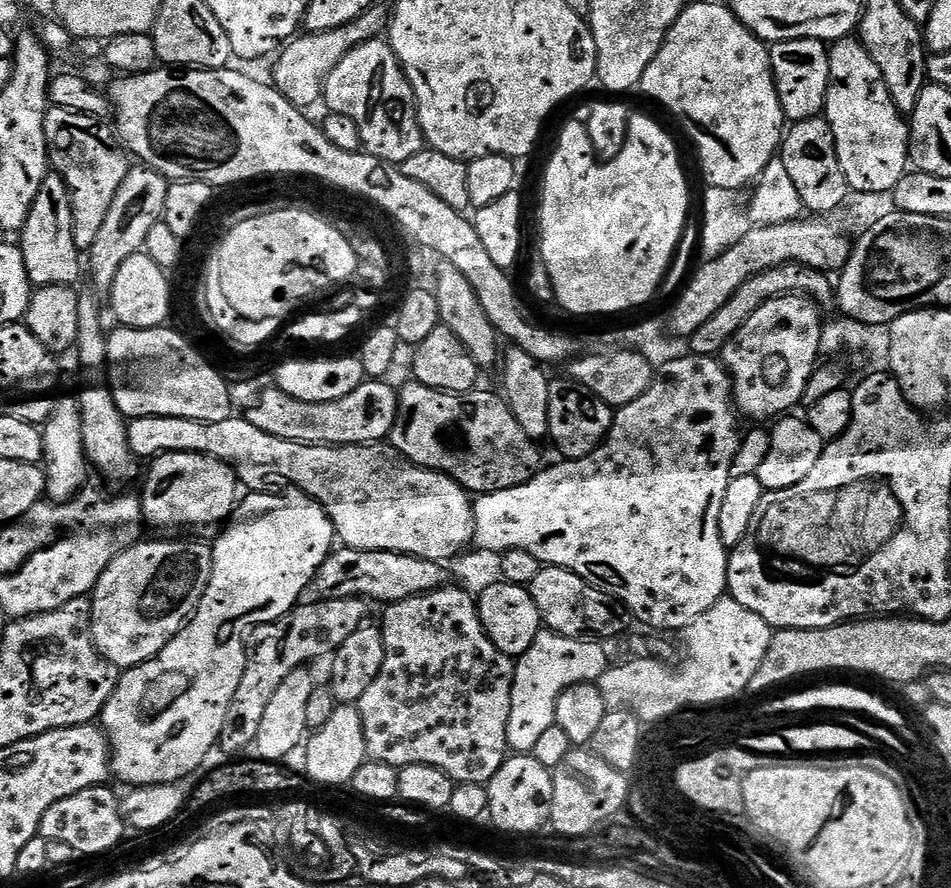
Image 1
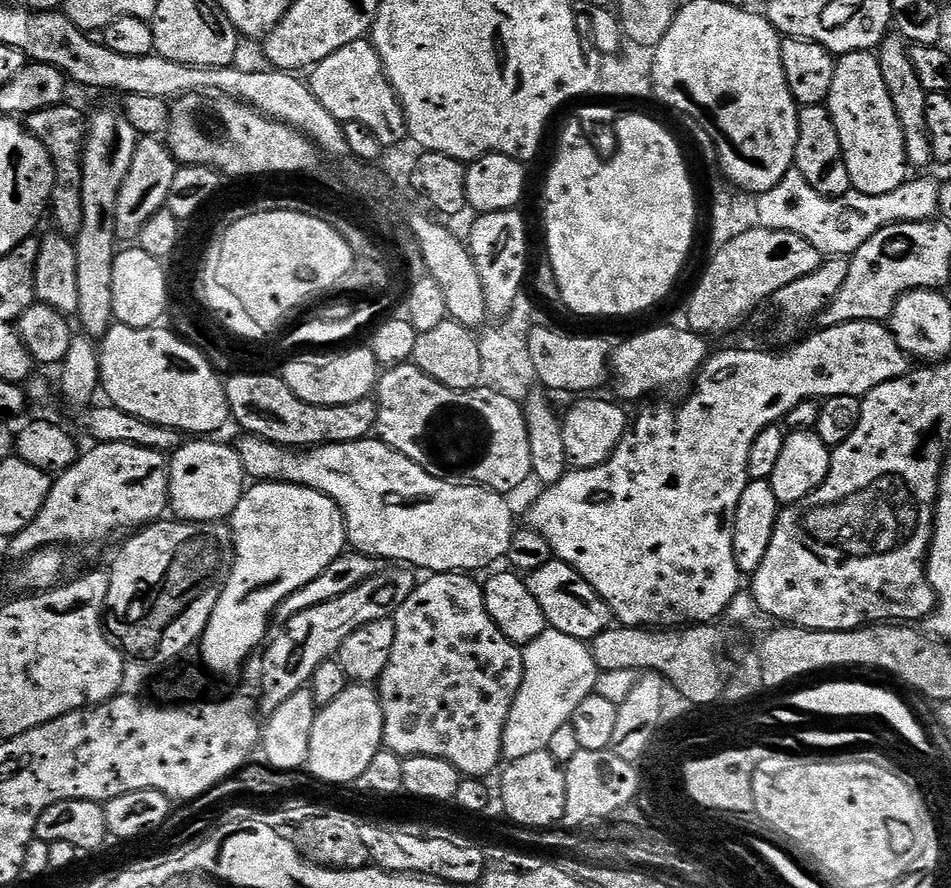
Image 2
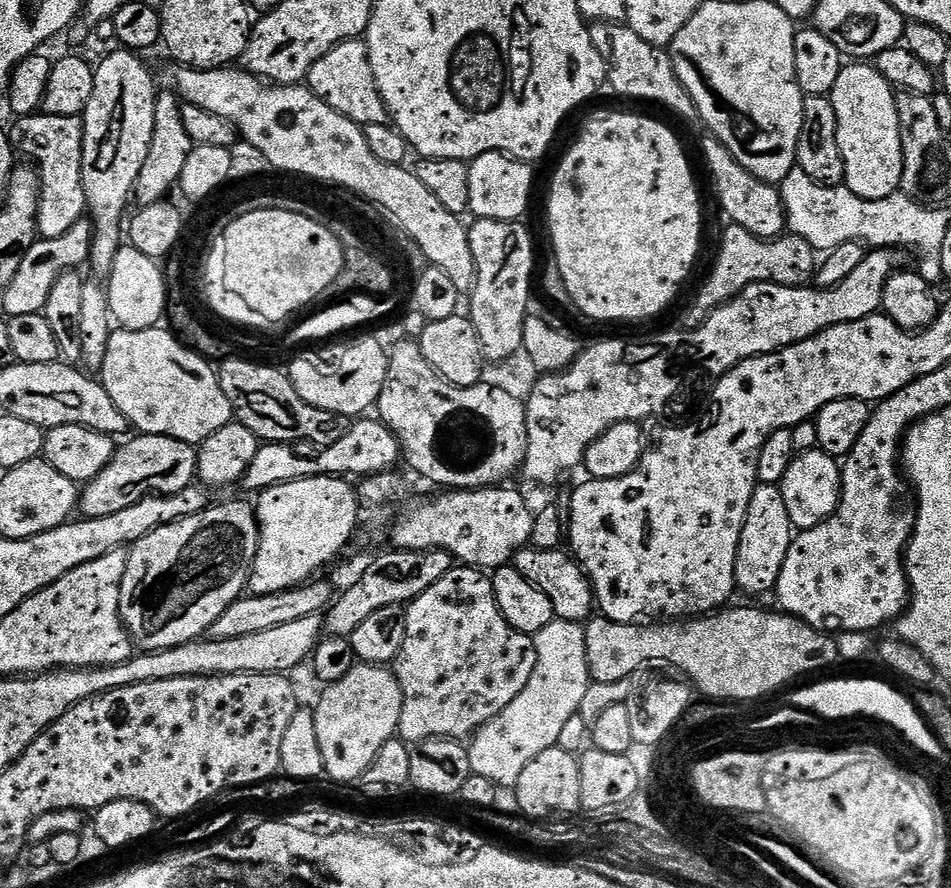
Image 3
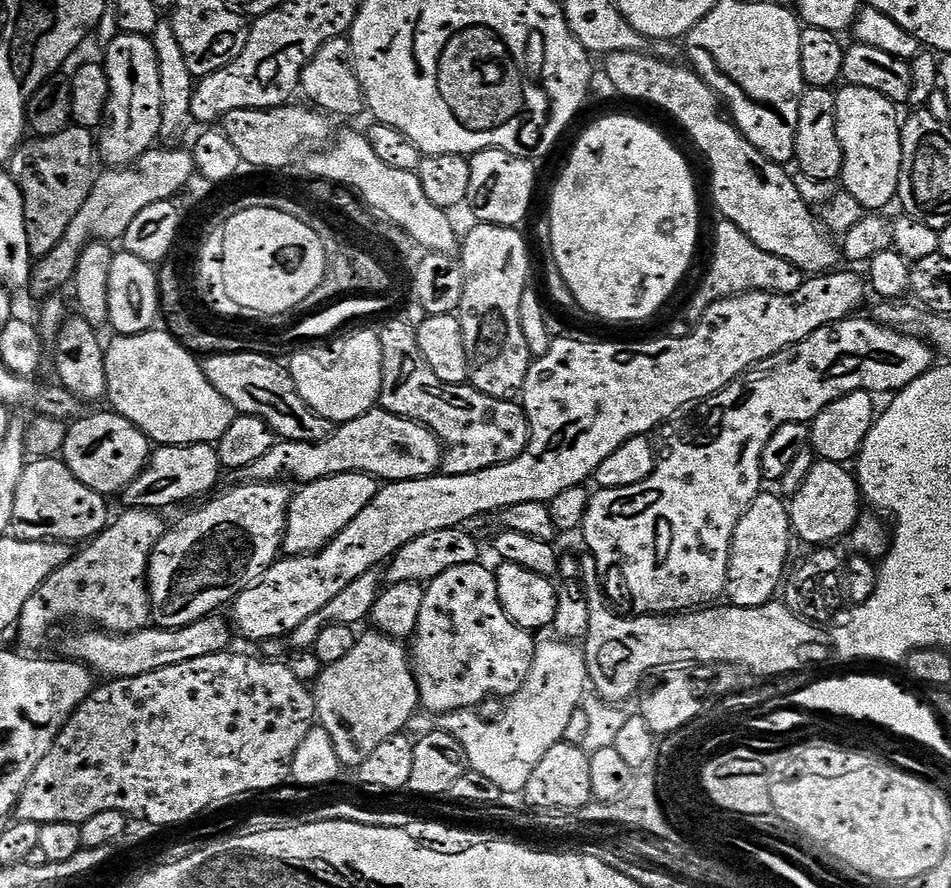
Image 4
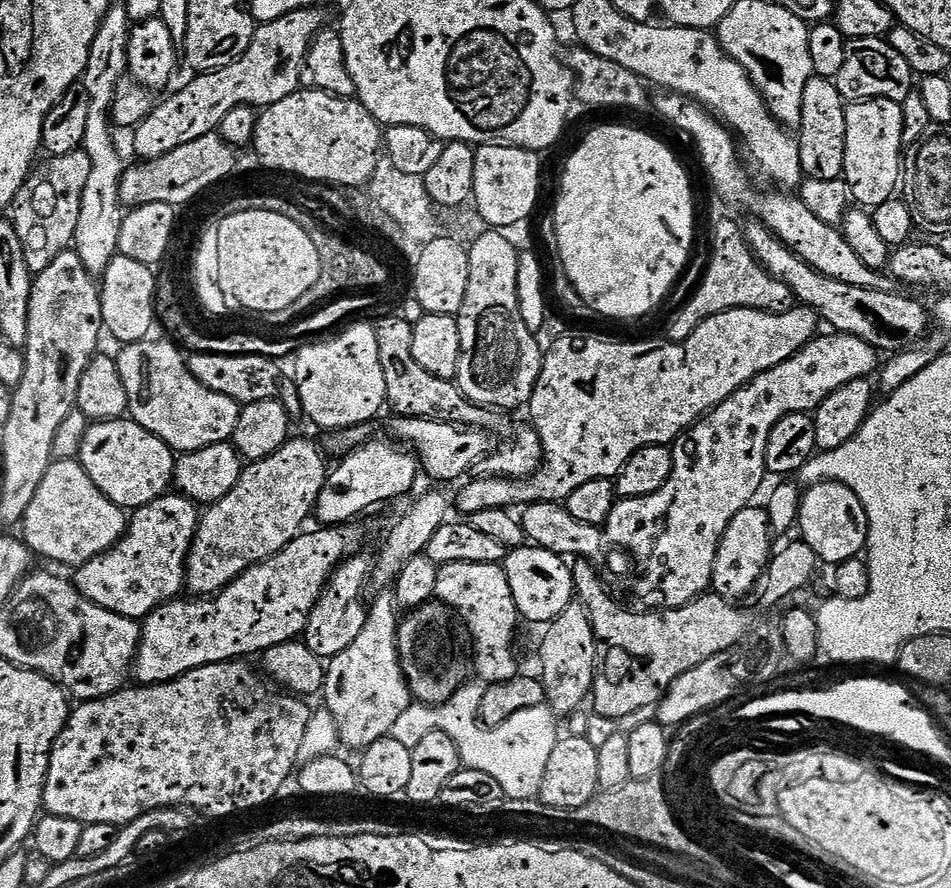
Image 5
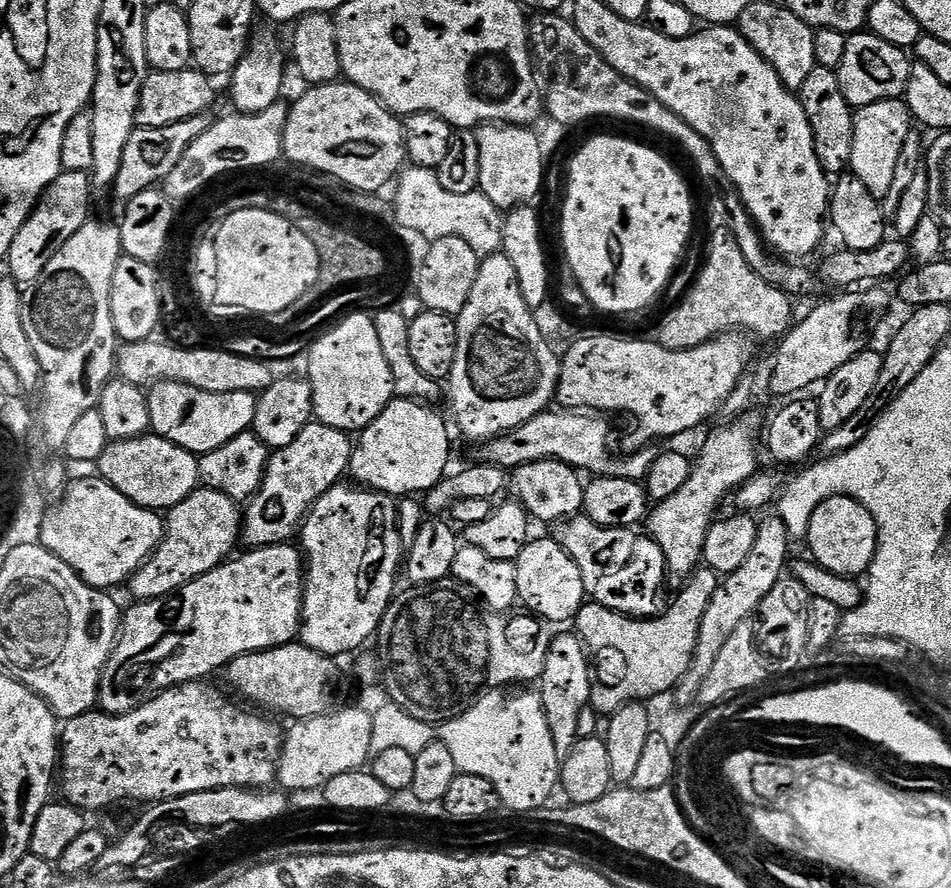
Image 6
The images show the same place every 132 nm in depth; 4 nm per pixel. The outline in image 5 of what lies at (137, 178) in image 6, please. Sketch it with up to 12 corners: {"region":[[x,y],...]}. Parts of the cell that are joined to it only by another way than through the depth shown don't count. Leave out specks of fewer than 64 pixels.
{"region":[[324,8],[257,27],[230,66],[193,75],[137,124],[140,160],[211,136],[238,106],[301,91]]}

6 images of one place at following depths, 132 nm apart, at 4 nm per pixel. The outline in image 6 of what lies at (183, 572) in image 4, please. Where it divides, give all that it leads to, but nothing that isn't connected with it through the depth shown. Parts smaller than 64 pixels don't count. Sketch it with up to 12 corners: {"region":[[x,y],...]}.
{"region":[[313,422],[269,455],[243,543],[291,541],[354,440]]}

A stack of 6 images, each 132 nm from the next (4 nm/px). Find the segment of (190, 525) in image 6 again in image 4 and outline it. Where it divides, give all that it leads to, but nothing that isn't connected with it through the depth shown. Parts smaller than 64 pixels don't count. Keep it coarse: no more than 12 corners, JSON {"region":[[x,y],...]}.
{"region":[[124,510],[22,606],[24,644],[63,620],[153,623],[148,563],[166,523]]}

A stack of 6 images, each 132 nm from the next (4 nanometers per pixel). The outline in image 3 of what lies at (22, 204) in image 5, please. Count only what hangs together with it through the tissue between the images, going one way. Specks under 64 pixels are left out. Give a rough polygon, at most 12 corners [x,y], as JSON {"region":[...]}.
{"region":[[21,116],[12,147],[40,178],[39,239],[85,219],[84,122]]}

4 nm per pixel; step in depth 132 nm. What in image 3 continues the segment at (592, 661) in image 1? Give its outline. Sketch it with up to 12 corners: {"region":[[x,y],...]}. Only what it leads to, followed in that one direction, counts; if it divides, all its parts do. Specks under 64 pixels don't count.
{"region":[[583,623],[534,637],[530,682],[467,745],[512,788],[561,743],[590,683]]}

